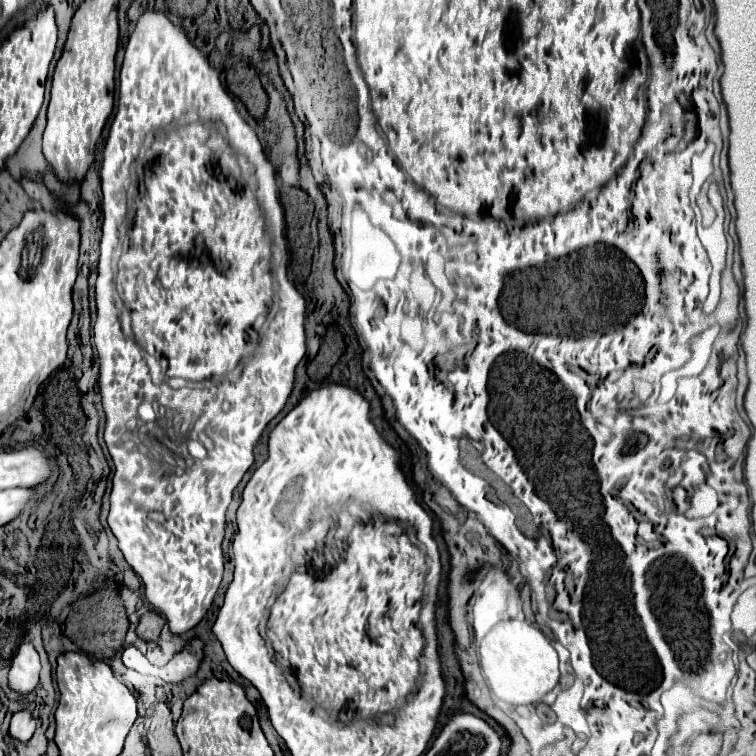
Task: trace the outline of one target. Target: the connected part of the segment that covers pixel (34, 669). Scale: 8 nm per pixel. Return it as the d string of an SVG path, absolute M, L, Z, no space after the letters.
M21 644L9 670L9 690L21 698L29 696L39 684L39 670L39 654L35 652L33 644Z

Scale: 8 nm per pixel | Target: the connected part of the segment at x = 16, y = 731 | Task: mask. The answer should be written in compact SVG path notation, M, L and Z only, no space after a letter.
M21 710L21 712L13 714L11 726L9 726L9 736L13 740L29 742L31 736L33 736L33 732L35 732L35 718L27 710Z

